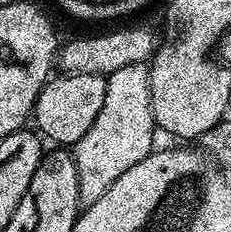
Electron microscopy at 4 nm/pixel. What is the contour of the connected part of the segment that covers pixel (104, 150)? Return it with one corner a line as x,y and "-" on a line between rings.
143,62
119,68
106,77
107,93
95,123
73,147
82,207
99,200
119,176
152,153
155,146
153,134
157,132
157,125
150,108
149,78
149,66

